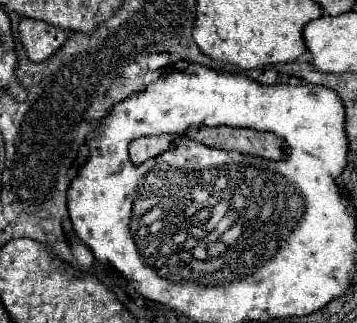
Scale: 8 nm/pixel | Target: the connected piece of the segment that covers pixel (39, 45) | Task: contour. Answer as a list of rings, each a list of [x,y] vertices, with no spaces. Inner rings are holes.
[[[32,18],[20,20],[18,34],[20,34],[20,42],[26,48],[26,54],[32,62],[46,60],[66,40],[64,30],[44,24],[42,20],[32,20]]]

